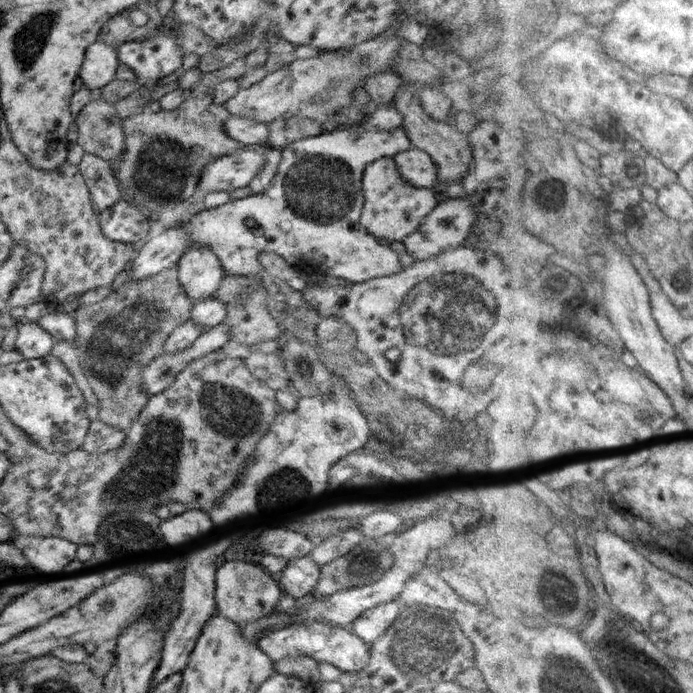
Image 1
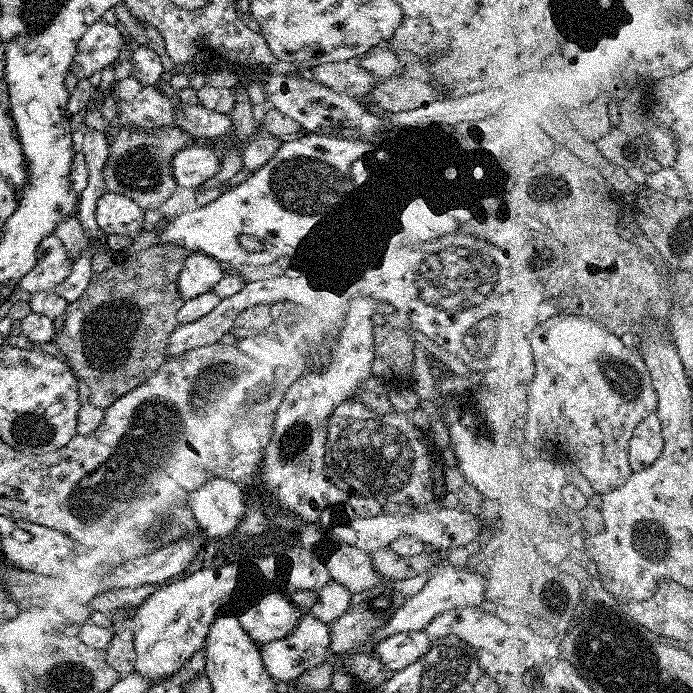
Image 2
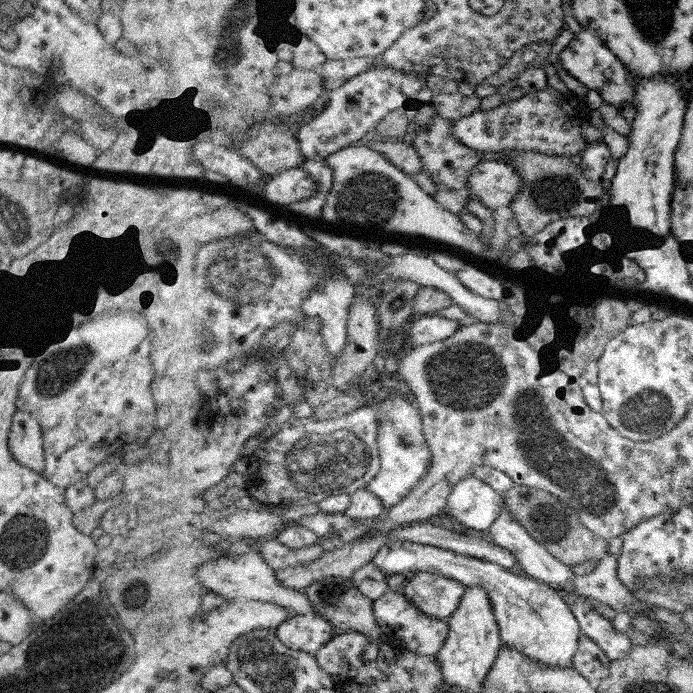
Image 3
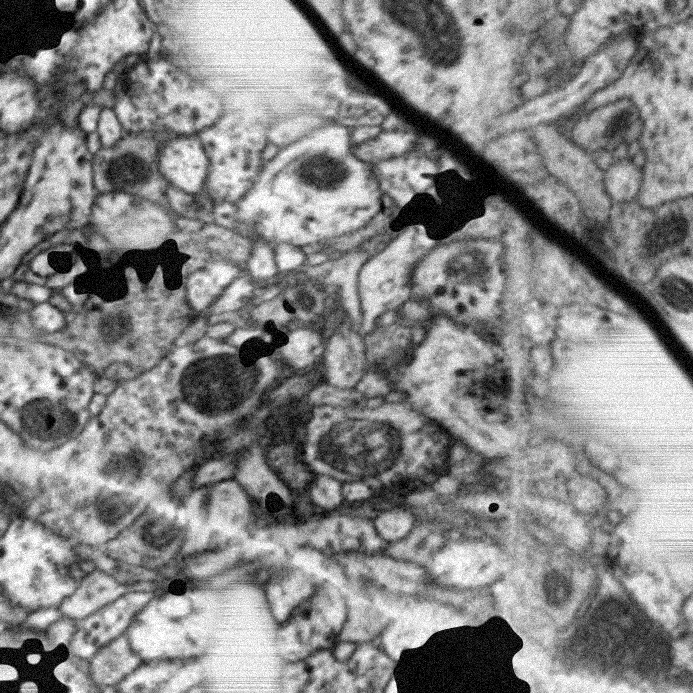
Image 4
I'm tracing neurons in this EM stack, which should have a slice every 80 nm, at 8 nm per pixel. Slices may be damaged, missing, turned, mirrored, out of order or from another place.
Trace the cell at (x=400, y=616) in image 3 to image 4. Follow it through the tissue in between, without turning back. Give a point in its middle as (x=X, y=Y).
(x=318, y=625)

